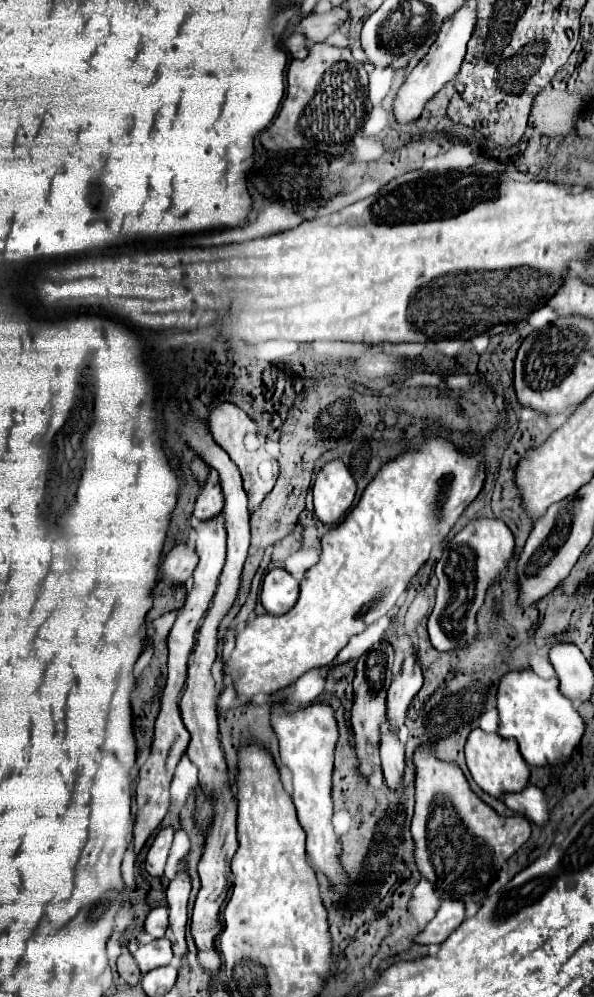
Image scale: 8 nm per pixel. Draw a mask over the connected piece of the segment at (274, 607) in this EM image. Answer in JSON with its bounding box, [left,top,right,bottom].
[261,569,299,615]

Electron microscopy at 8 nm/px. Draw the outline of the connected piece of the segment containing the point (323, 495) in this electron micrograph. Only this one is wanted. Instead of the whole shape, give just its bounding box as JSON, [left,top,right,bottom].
[313,461,355,525]

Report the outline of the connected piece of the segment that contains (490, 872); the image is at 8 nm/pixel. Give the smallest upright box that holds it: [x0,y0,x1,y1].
[411,745,531,901]

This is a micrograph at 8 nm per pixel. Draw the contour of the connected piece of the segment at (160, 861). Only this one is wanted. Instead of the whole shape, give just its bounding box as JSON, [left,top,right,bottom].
[145,827,173,877]

